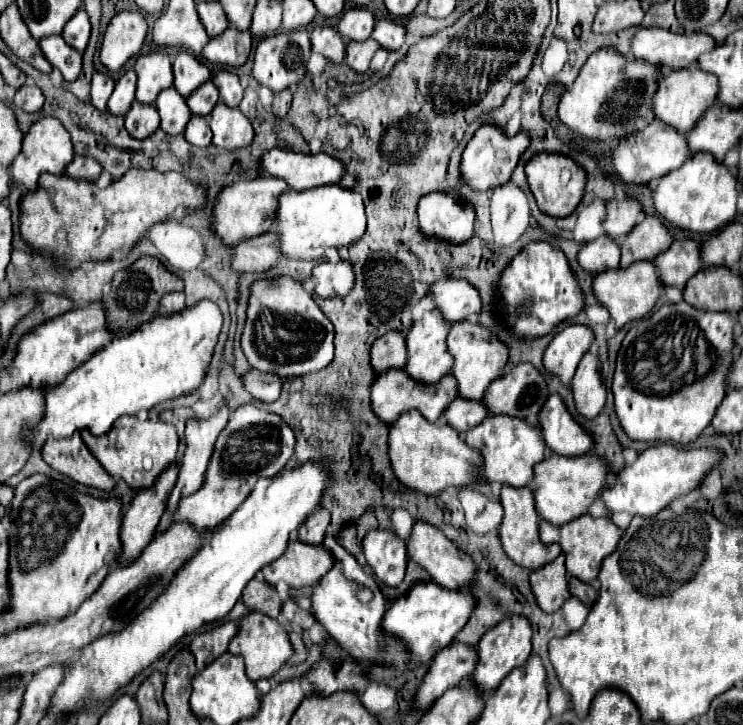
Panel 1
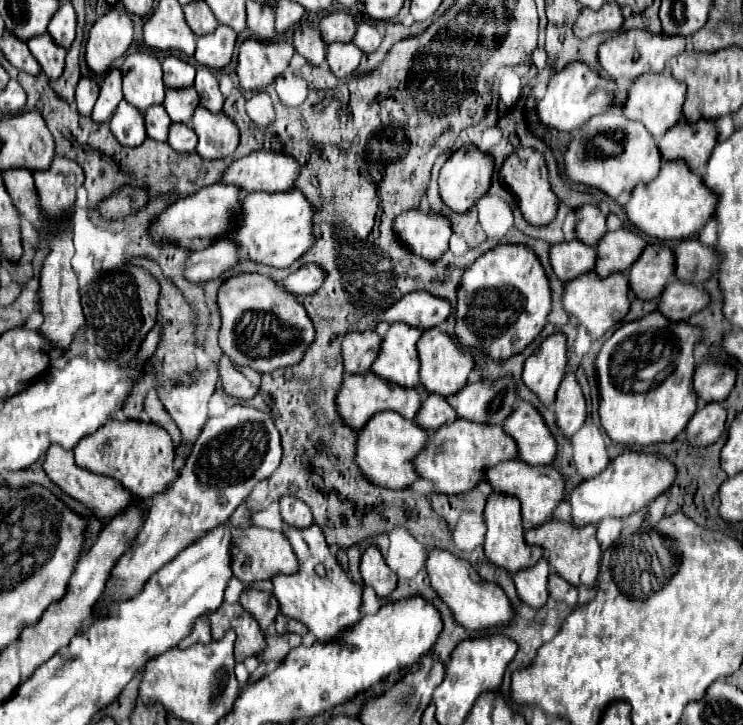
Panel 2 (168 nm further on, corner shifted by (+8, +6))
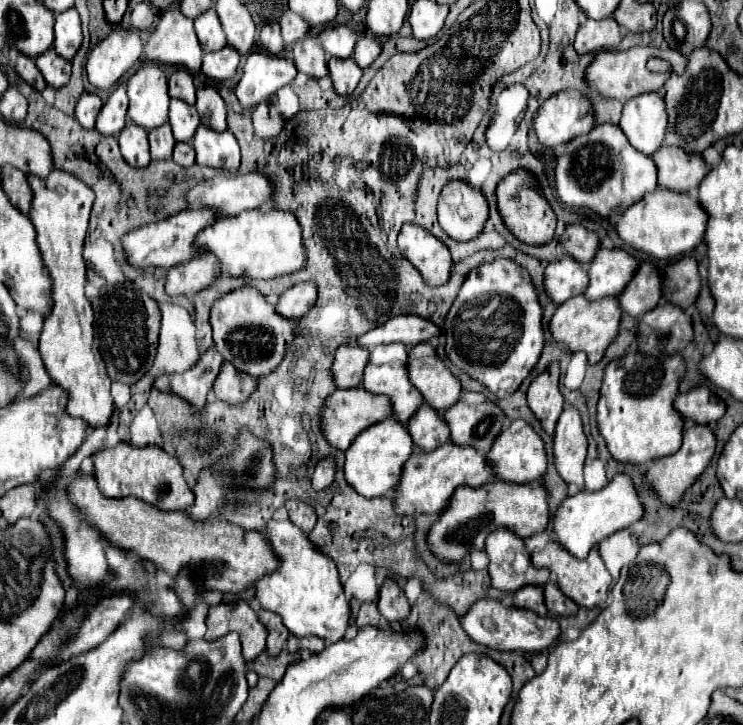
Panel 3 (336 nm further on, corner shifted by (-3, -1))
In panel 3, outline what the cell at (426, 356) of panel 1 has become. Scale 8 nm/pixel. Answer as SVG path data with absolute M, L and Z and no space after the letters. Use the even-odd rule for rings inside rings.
M391 343L383 347L371 349L369 365L365 367L365 377L363 377L363 387L371 393L383 393L391 397L393 403L393 413L395 419L401 421L403 425L409 421L409 417L425 403L423 395L413 387L413 383L407 377L407 359L409 359L409 347L405 343Z

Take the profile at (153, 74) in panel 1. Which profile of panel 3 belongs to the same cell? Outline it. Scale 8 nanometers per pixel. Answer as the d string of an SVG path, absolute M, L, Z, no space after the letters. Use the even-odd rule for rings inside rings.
M159 65L141 67L127 83L129 119L147 131L167 123L167 75Z

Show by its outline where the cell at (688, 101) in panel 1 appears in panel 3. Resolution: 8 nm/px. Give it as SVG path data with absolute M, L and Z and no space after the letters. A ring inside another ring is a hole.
M643 93L623 105L619 127L627 135L629 143L647 155L661 147L667 125L669 115L663 93Z

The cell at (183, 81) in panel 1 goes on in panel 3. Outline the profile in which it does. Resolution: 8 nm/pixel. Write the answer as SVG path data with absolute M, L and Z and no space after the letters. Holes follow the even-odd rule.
M177 69L171 73L169 77L169 95L171 97L177 97L177 99L183 99L185 103L195 103L195 83L193 83L193 75L183 71L183 69Z

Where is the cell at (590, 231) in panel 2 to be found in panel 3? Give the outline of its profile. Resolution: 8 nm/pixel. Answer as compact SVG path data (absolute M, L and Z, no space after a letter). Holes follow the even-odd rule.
M581 223L567 225L561 243L565 245L565 251L575 257L581 263L591 263L597 249L599 249L599 235L595 231L585 229Z

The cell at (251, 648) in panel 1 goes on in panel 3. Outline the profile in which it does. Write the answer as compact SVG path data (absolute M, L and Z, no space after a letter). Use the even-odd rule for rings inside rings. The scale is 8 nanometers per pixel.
M245 601L219 603L219 605L209 607L205 639L215 641L215 639L227 635L229 631L239 633L241 645L243 645L243 657L247 663L257 659L265 651L267 629L259 621L257 613Z

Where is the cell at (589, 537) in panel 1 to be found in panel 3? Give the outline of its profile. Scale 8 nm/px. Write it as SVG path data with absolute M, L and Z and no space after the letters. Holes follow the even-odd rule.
M549 539L549 543L541 549L541 551L535 551L531 555L531 561L535 567L547 567L549 571L555 571L557 573L557 585L559 589L571 597L577 605L581 607L597 607L601 603L605 603L607 599L607 589L611 585L611 573L607 571L601 555L599 555L599 549L593 547L587 555L587 559L575 559L569 551L563 549L563 545L559 545L555 539Z

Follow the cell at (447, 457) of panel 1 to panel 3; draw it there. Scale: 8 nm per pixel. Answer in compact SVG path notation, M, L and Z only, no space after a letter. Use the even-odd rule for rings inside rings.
M387 417L359 433L359 437L351 443L351 447L345 453L345 479L363 497L385 497L399 485L403 465L411 457L413 449L415 443L411 439L407 425L401 425L393 417Z

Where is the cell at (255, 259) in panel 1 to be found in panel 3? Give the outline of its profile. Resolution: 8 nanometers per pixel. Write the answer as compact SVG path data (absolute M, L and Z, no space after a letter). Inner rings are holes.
M203 253L187 263L175 265L167 271L167 293L169 295L187 295L193 297L195 293L203 291L219 277L219 259L211 253Z

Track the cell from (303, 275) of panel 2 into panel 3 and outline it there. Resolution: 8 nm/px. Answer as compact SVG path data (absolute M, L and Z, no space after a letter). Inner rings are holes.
M305 281L287 289L277 303L277 311L283 317L301 319L317 301L317 285L313 281Z

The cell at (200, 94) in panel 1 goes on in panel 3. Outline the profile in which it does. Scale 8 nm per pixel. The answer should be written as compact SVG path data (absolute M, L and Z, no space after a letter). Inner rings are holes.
M171 99L169 123L173 127L175 139L189 143L201 121L199 121L199 113L197 113L197 109L193 105L183 103L181 99Z

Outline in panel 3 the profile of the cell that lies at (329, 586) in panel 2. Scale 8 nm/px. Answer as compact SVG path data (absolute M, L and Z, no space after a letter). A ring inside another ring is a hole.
M291 519L269 521L265 535L273 545L273 551L281 557L281 565L275 573L257 581L255 599L259 607L281 615L283 625L293 635L317 635L325 641L329 639L331 643L343 639L349 629L351 607L333 559L329 559L327 553L319 551L309 535L303 533Z

